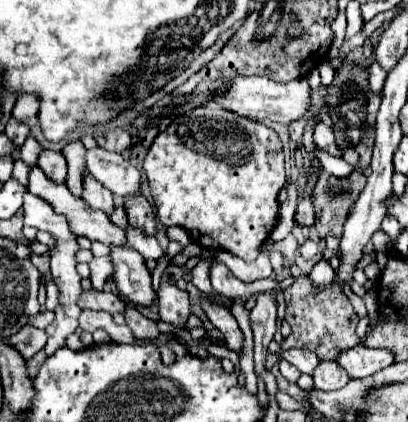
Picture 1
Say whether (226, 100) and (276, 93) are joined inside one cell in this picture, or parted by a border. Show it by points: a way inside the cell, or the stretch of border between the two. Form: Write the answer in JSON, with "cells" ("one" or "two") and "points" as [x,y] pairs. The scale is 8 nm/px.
{"cells":"one","points":[[250,89]]}

